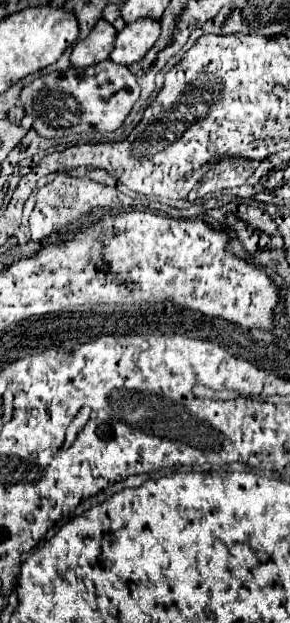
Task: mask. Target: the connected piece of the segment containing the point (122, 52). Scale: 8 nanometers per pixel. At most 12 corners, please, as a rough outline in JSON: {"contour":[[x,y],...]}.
{"contour":[[153,19],[117,33],[111,61],[133,65],[155,45],[161,25]]}

